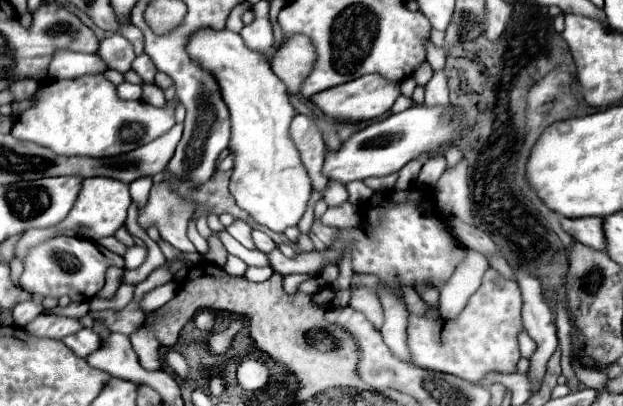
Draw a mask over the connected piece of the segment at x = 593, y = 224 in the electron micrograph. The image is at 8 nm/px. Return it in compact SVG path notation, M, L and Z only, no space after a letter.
M582 217L582 219L560 219L562 229L572 235L582 245L592 249L604 249L604 231L600 217Z

